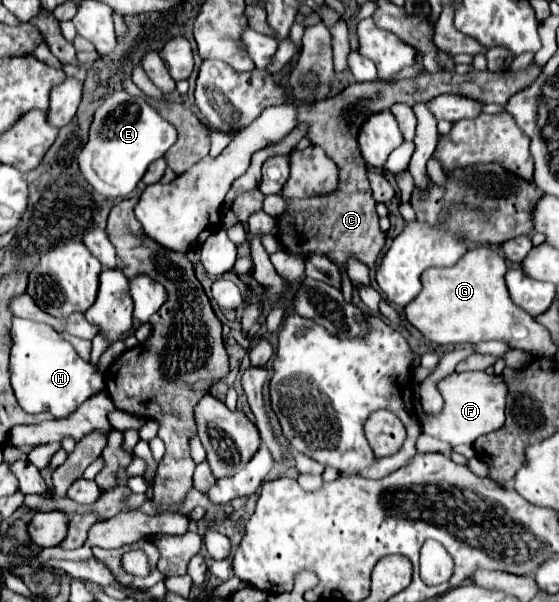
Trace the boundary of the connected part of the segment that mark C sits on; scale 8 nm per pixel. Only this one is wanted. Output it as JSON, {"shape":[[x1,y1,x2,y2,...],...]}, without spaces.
{"shape":[[528,67,522,73,502,71,502,73,490,73,490,71,470,71,466,75,458,75,454,71,434,73,420,73,416,77,400,79,400,81,370,81,370,83,352,83,342,93,334,95,326,103,316,105,298,105,298,117,296,125,306,123,308,131,306,137,312,145,318,145,330,155,330,159,338,165,338,187,324,195,312,195,306,199,284,199,286,209,282,215,276,217,278,221,278,239,280,245,290,255,308,257,308,255,324,255,338,267,346,267,350,257,356,257,366,267,374,267,380,251,386,245,386,233,378,227,378,215,374,211,374,197,368,181,368,169,362,159,362,153,358,149,358,133,362,123,378,113,386,111,396,103,416,105,426,103,438,95,452,93,470,97,480,103,498,103,506,105,508,99,528,87,540,71,536,67]]}

